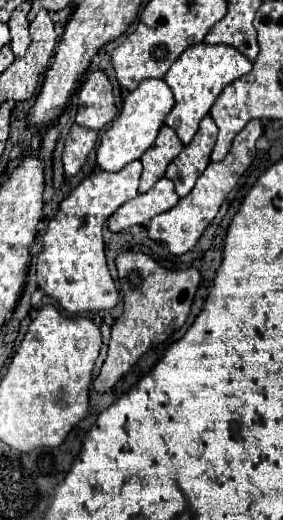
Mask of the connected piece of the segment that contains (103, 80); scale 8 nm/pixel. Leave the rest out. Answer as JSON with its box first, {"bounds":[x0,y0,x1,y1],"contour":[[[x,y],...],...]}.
{"bounds":[77,71,117,131],"contour":[[[93,71],[79,89],[77,125],[101,131],[113,121],[117,107],[113,103],[113,87],[103,71]]]}

